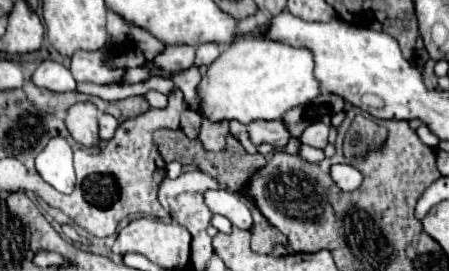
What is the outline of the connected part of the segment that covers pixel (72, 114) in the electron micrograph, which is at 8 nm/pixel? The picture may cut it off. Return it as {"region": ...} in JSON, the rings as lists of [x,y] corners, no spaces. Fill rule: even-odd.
{"region":[[[88,101],[72,105],[66,113],[66,127],[70,135],[84,147],[96,147],[100,143],[98,121],[96,121],[98,115],[100,111],[96,109],[96,105]]]}

